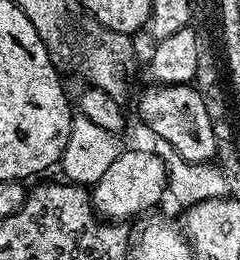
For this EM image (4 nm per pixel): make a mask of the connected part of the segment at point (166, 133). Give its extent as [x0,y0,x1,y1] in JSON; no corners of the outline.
[141,84,216,164]

